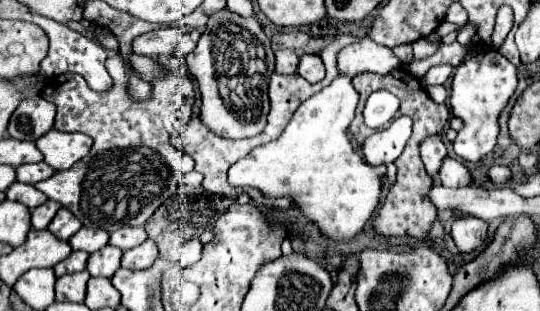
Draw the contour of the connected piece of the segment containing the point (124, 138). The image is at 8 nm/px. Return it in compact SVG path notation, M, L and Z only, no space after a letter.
M110 55L105 66L111 70L111 76L115 76L114 85L108 91L90 89L84 77L76 73L58 75L46 81L42 97L52 101L58 109L54 129L82 131L94 139L94 145L84 159L36 183L36 189L46 193L48 199L62 203L84 227L112 233L124 225L144 225L152 213L178 191L182 177L194 169L194 161L172 147L164 127L169 113L194 104L194 85L184 67L168 69L166 77L152 83L152 99L134 103L122 87L122 79L128 79L128 67L122 57Z

